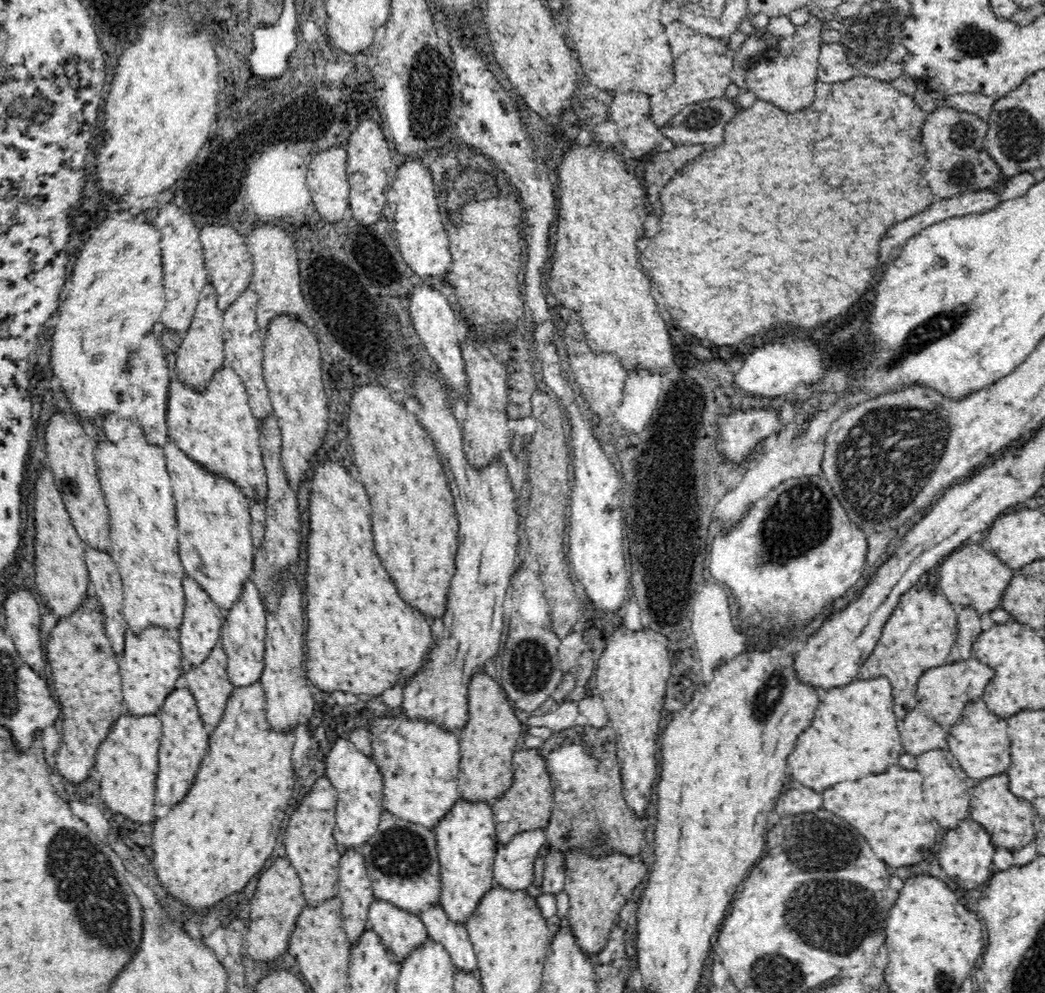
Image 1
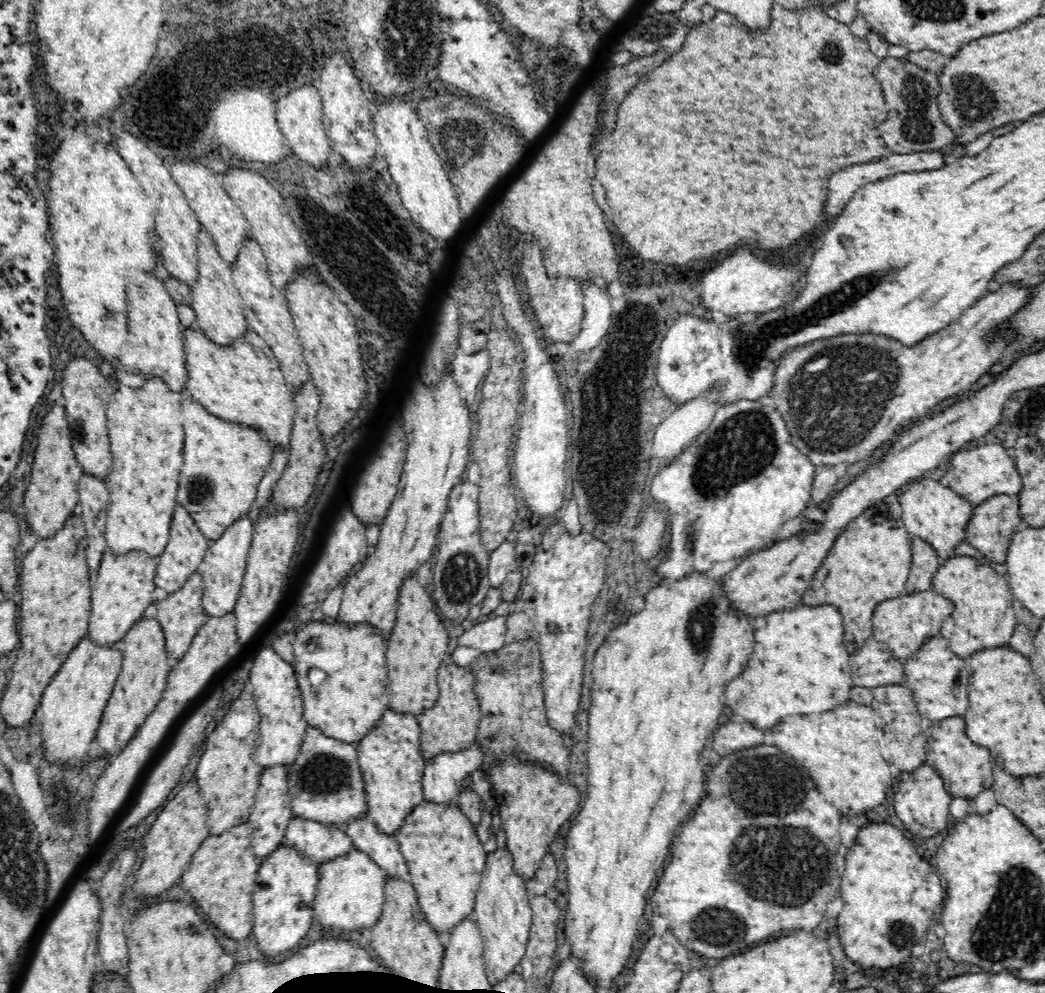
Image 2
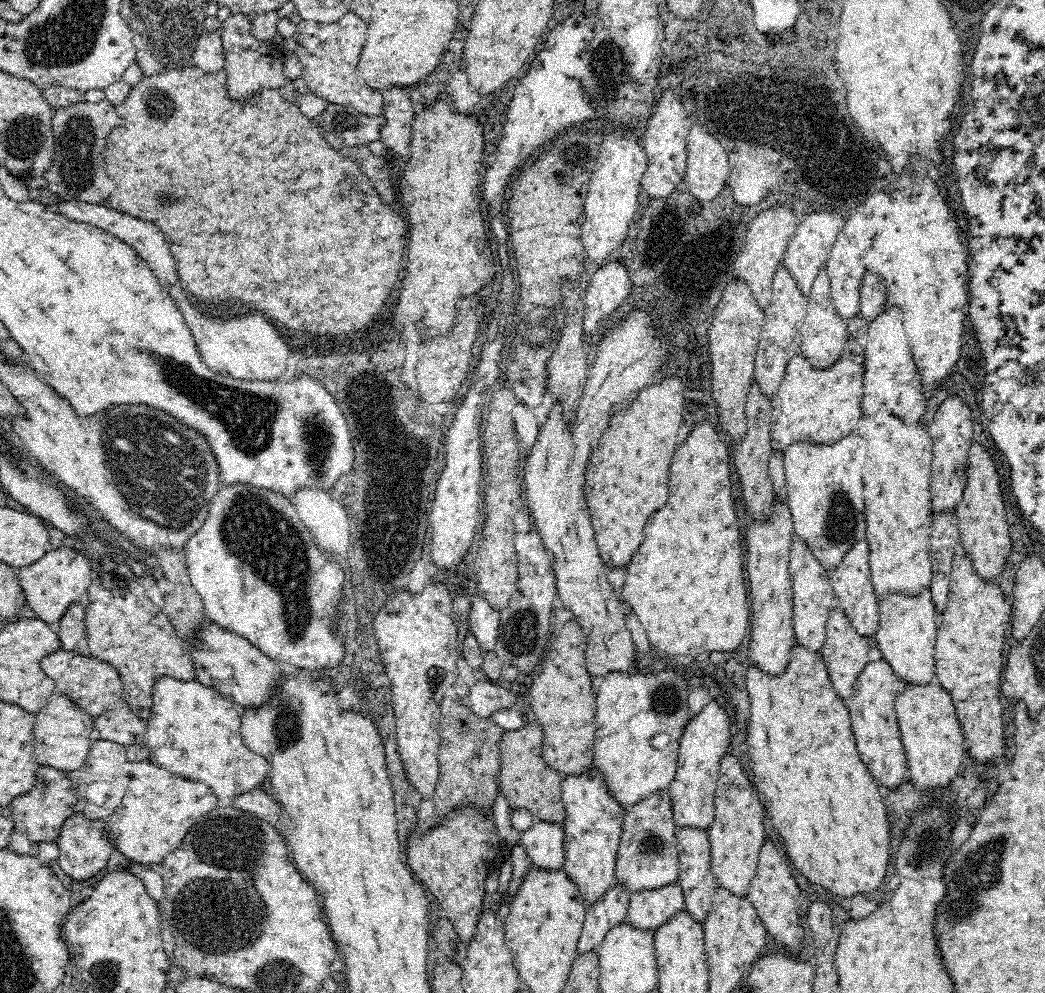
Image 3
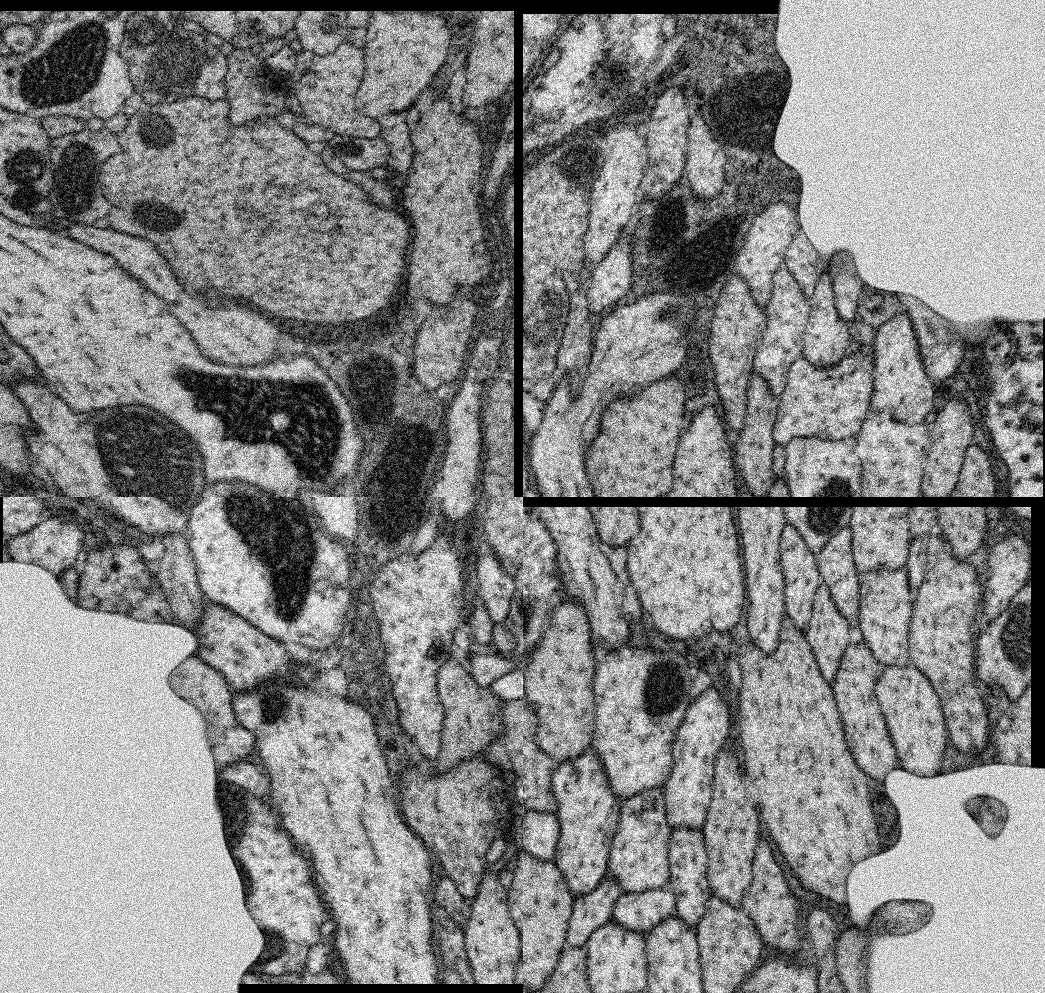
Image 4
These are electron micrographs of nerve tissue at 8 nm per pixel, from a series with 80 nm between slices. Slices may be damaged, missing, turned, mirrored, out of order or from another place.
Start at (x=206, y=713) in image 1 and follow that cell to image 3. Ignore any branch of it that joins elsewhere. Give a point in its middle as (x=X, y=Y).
(x=844, y=652)

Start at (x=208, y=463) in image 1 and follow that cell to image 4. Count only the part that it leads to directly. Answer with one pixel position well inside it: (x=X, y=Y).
(x=829, y=402)

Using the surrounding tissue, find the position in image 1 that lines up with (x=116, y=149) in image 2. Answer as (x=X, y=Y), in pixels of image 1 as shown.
(x=158, y=213)

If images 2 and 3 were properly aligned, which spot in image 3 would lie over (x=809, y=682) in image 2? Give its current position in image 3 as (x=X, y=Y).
(x=185, y=746)

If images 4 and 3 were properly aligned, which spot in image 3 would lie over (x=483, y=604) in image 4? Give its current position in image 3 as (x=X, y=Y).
(x=474, y=630)

